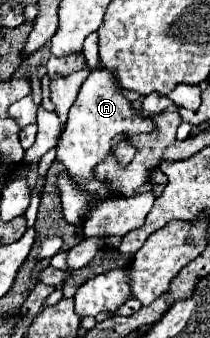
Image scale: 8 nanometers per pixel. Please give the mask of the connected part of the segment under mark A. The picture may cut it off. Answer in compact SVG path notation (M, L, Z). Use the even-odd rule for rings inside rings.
M98 66L84 80L84 84L78 92L78 100L74 102L74 106L68 112L66 130L58 140L56 160L60 160L68 168L74 182L84 192L96 194L98 198L106 198L110 194L108 186L94 176L94 166L110 154L110 150L112 150L110 146L112 146L114 136L118 136L118 134L124 134L124 136L146 134L152 130L154 130L152 120L146 118L144 114L136 112L132 108L132 102L122 94L122 88L118 84L116 74L104 66Z

